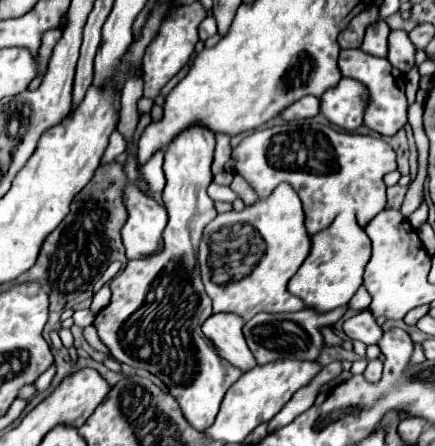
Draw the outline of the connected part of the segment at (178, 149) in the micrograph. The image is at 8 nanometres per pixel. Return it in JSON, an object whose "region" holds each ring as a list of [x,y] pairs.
{"region":[[[193,126],[169,144],[163,164],[167,178],[163,206],[169,214],[169,224],[163,232],[163,250],[127,262],[121,276],[117,274],[109,284],[113,292],[109,306],[93,322],[111,356],[121,364],[159,376],[179,402],[187,422],[197,430],[213,424],[225,392],[243,374],[237,366],[227,366],[215,346],[201,334],[201,324],[213,314],[197,268],[197,248],[203,228],[217,216],[215,204],[207,196],[207,188],[213,182],[213,152],[215,136],[205,126]]]}

